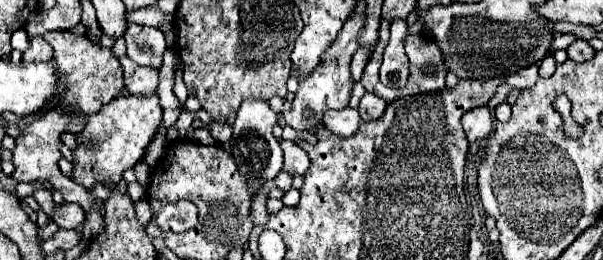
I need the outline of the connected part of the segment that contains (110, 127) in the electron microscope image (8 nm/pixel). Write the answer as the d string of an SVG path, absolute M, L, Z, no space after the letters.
M157 94L147 98L117 96L115 100L105 104L97 114L89 116L83 132L75 136L77 146L73 148L71 180L87 190L91 190L97 182L105 184L107 180L111 184L117 184L121 180L121 174L127 168L133 168L145 154L145 148L149 146L161 124L161 114L163 110Z

